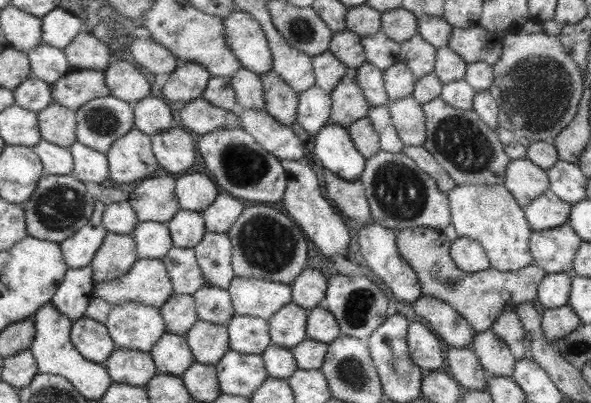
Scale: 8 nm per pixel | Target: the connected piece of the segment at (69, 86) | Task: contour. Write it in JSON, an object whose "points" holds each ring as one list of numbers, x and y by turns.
{"points":[[74,69,52,87,55,103,76,112,91,100,112,95,111,88,106,84,106,72,99,70]]}

